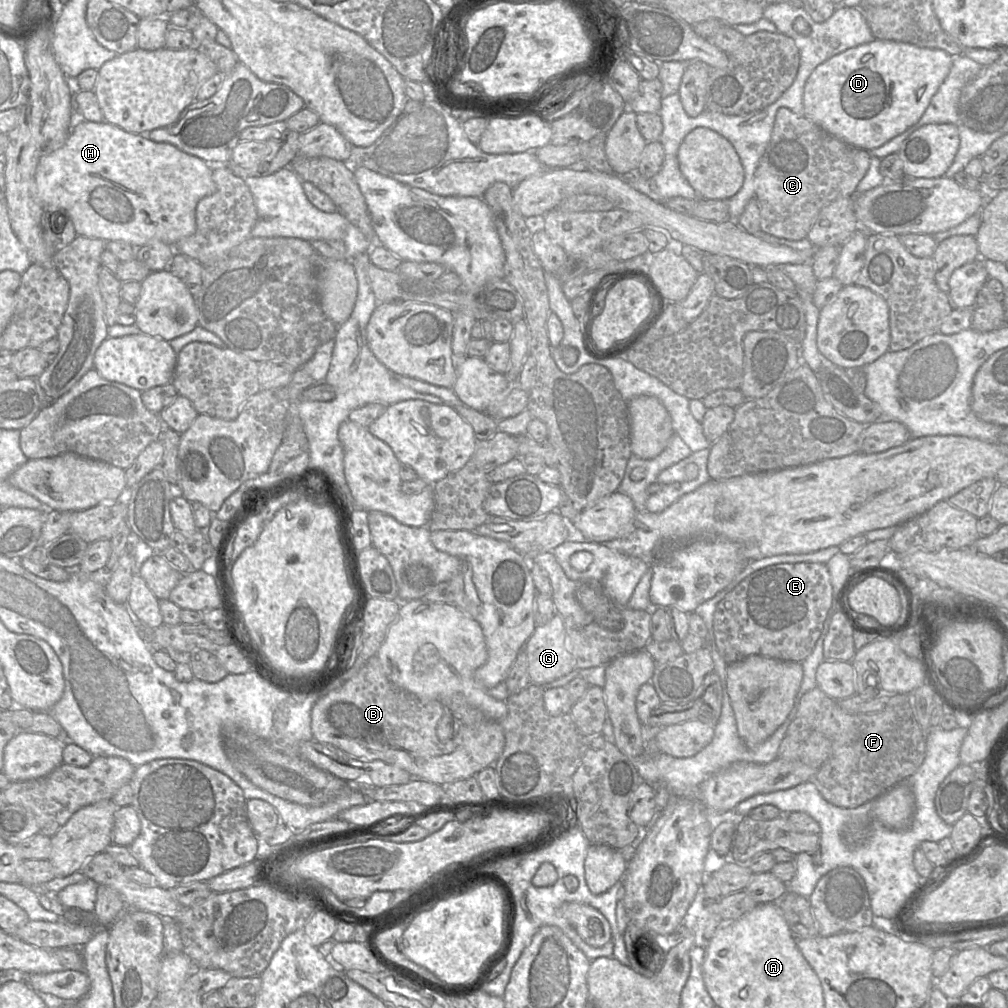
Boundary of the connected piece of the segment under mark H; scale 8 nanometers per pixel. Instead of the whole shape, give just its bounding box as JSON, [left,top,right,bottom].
[35,121,216,248]

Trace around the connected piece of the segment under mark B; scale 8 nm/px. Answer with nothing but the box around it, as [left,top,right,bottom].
[312,655,505,786]

